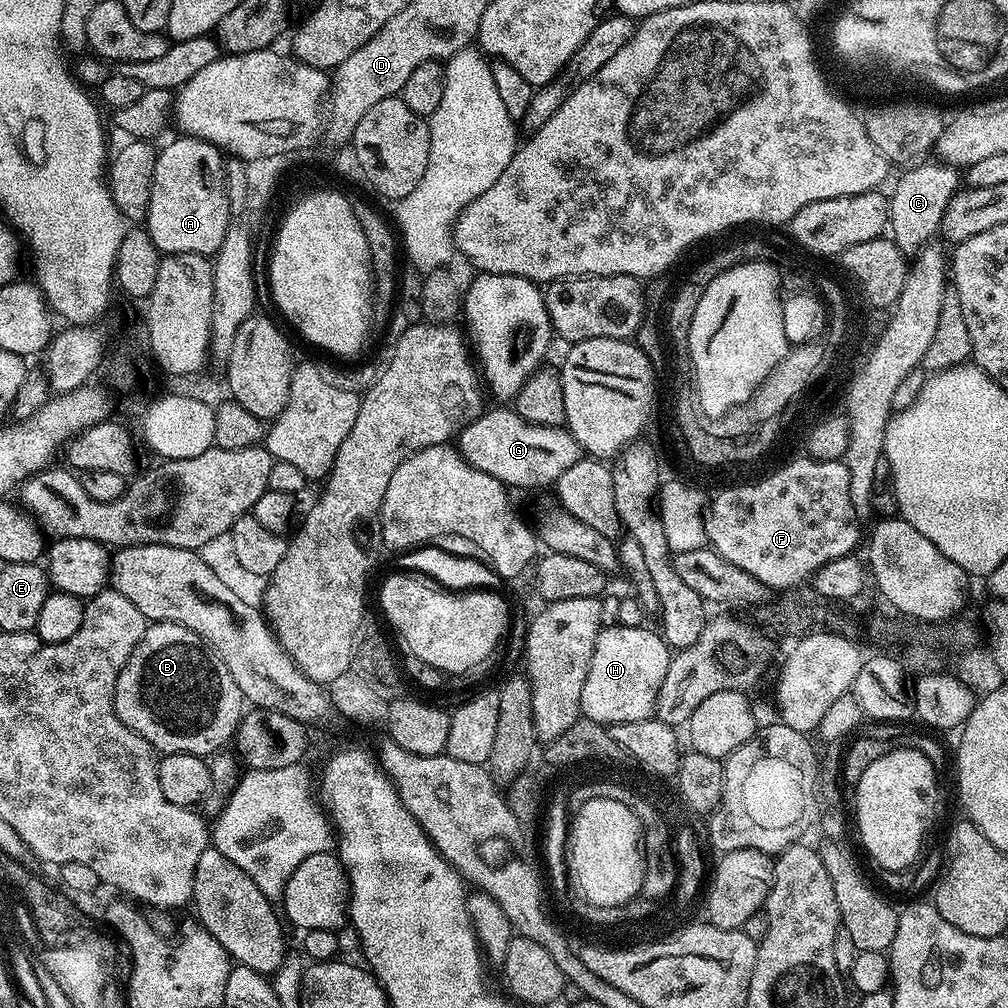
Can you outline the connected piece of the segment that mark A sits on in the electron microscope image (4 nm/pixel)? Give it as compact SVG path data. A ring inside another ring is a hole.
M181 135L179 139L170 141L165 148L161 147L156 153L146 229L161 254L198 254L212 258L222 246L222 238L226 238L226 230L230 223L226 160L221 149L196 136Z

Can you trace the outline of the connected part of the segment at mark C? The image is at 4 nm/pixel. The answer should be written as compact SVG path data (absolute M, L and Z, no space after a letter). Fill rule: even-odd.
M943 162L935 163L917 163L912 166L917 166L917 168L910 169L897 182L896 189L890 192L888 205L890 238L896 243L898 250L908 258L915 257L916 253L931 241L928 239L940 232L940 222L944 217L944 210L962 184L962 176L957 169Z

